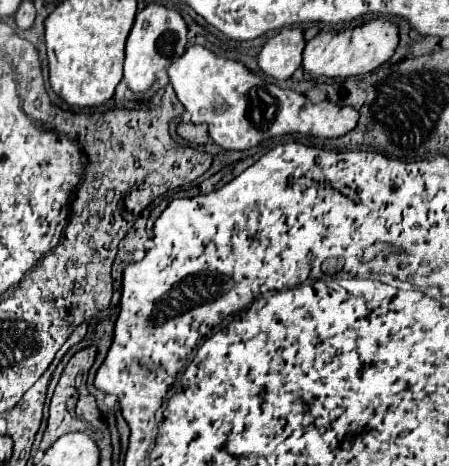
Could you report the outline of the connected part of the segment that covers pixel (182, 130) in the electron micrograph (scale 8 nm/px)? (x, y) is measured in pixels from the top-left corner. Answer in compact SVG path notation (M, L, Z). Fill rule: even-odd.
M180 123L178 125L178 135L186 143L196 143L196 145L206 145L208 141L208 125L194 125L194 123Z

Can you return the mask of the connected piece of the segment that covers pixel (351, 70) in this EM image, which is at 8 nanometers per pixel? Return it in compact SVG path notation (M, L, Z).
M368 21L362 27L334 31L334 33L318 33L310 39L302 51L302 67L312 77L356 77L364 73L376 71L384 65L398 45L398 29L390 21Z

